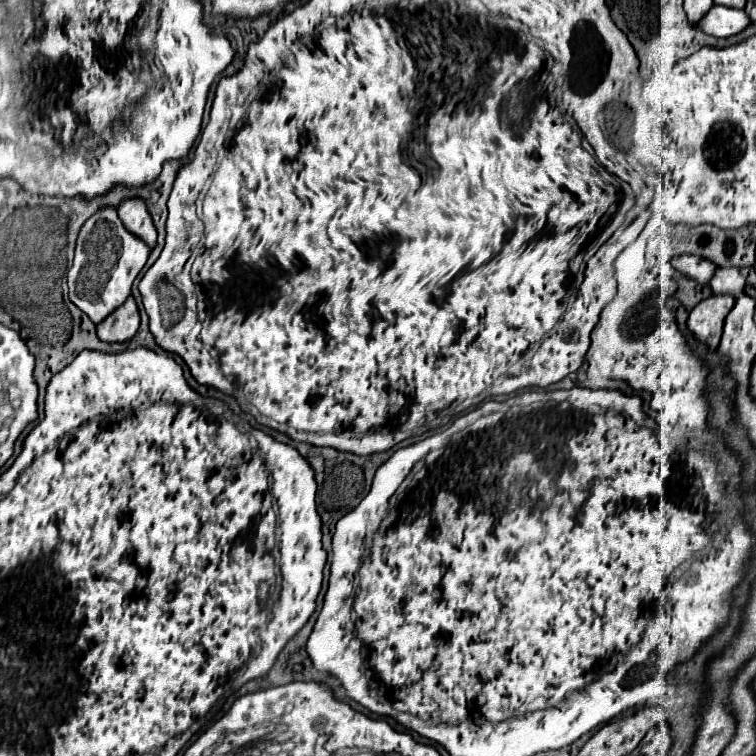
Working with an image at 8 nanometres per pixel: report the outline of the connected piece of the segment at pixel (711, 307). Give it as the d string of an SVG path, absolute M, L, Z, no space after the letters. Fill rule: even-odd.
M711 295L695 305L689 313L687 327L695 333L699 341L703 341L709 349L717 349L723 333L723 323L727 313L733 309L735 297L731 295Z

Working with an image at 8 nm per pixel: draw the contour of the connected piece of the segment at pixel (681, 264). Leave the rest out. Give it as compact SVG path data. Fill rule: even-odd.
M681 255L681 257L675 257L675 259L671 261L671 265L673 265L679 273L683 273L683 275L687 275L687 277L703 283L703 285L709 283L711 275L713 275L715 269L717 269L717 265L713 265L711 261L707 261L707 259L703 259L703 257L697 257L697 255Z

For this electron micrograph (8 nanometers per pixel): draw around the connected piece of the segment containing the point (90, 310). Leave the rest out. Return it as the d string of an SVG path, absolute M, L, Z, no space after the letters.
M117 209L97 211L81 229L75 249L75 261L69 269L69 299L75 303L95 325L111 315L131 295L131 285L141 273L149 257L149 247L135 239L119 221Z

